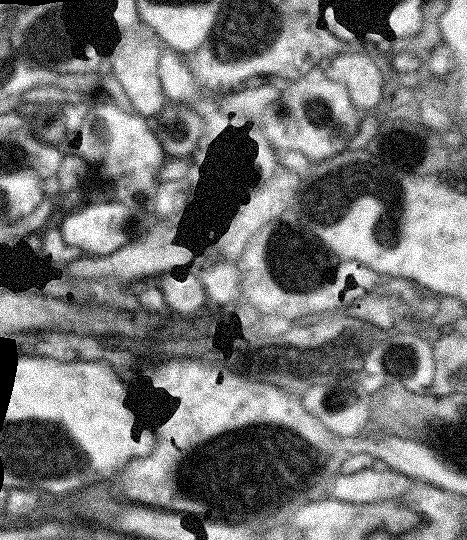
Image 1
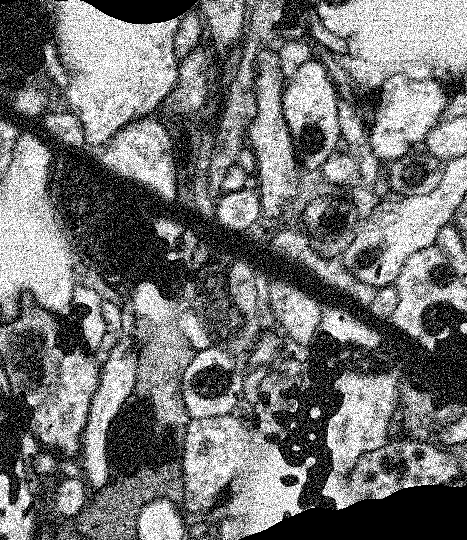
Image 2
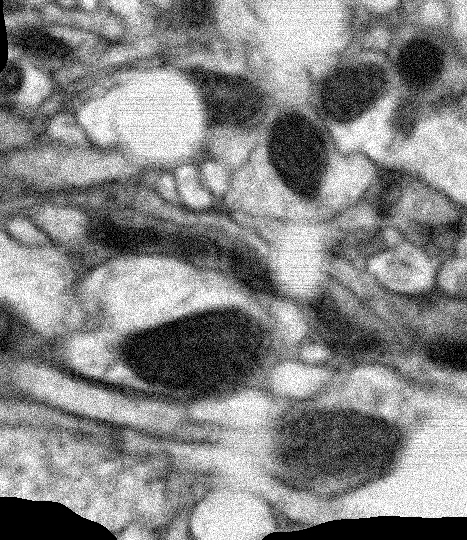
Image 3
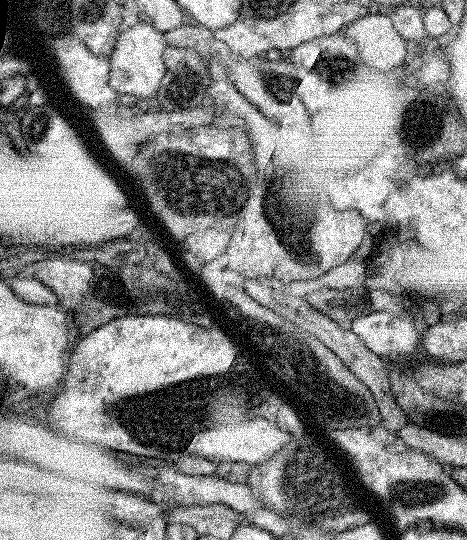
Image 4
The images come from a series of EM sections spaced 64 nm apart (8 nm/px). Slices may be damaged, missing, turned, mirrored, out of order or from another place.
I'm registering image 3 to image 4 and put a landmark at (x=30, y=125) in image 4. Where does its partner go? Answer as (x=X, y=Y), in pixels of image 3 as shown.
(x=5, y=79)

